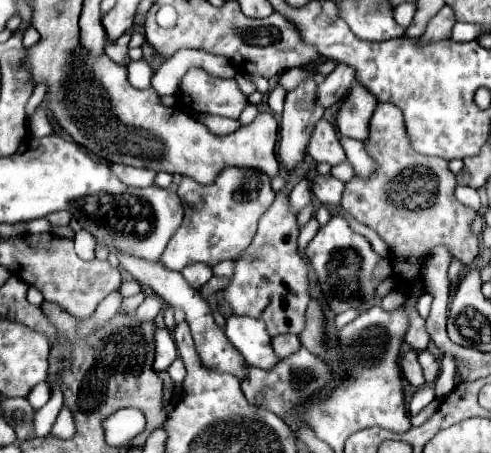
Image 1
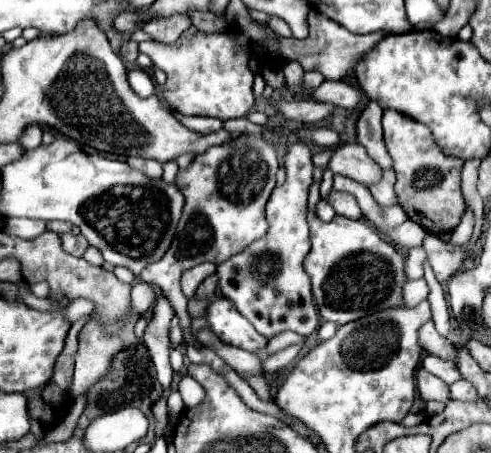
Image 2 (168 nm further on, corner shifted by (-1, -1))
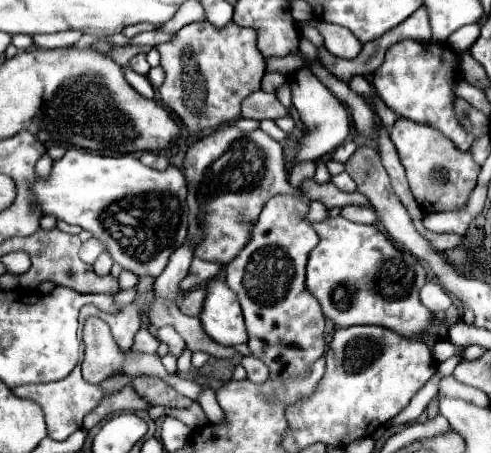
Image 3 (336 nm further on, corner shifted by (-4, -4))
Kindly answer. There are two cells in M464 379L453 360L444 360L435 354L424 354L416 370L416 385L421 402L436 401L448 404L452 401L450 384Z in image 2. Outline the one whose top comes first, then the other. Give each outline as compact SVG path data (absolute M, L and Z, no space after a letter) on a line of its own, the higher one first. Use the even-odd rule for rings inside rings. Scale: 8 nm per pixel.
M424 354L420 367L423 367L430 374L434 374L436 378L443 380L448 385L464 379L459 371L459 367L453 360L444 360L435 354Z
M418 367L416 370L416 385L421 402L436 401L447 405L453 400L450 395L450 385L445 384L443 380L436 378L423 367Z

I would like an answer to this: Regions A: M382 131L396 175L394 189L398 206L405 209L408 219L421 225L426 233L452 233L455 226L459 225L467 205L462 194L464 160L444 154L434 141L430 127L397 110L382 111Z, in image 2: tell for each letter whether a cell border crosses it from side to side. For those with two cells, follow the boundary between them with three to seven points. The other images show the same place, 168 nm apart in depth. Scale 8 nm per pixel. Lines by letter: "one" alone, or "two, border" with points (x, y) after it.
A: one

